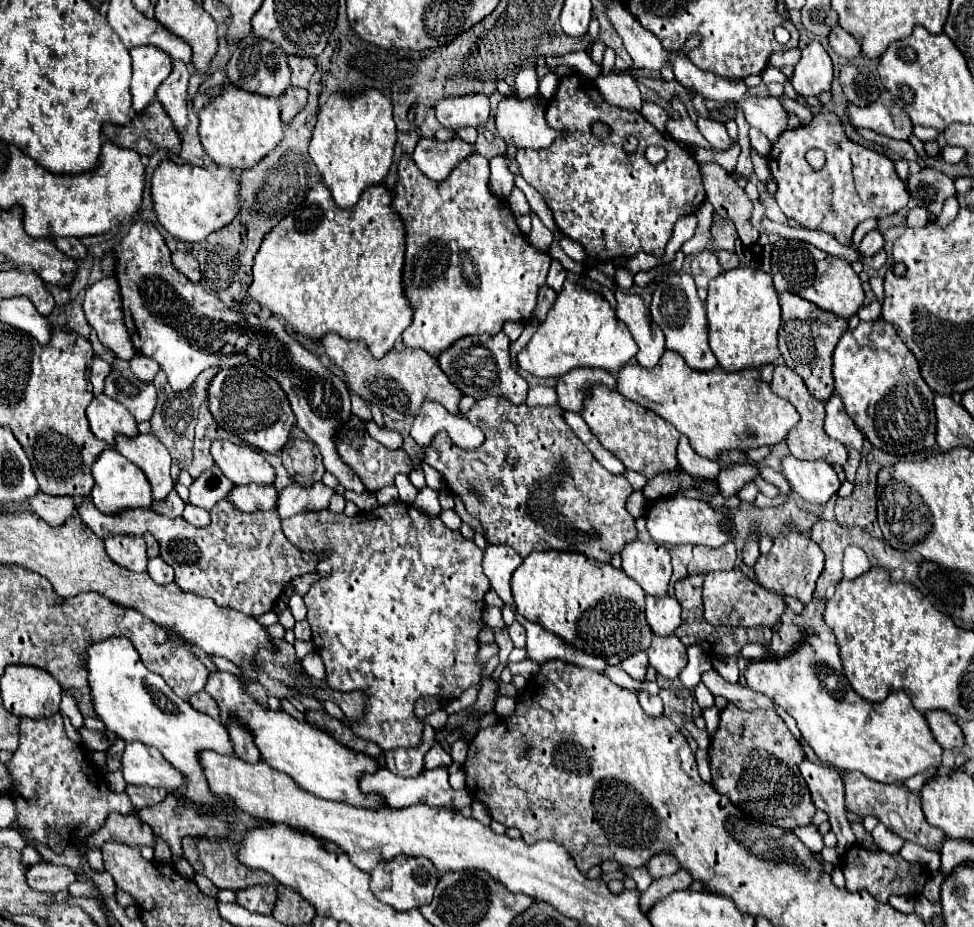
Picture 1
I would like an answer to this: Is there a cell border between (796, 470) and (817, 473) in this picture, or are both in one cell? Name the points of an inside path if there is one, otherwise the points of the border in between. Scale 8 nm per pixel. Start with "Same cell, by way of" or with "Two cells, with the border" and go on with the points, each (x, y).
Same cell, by way of (806, 473)

